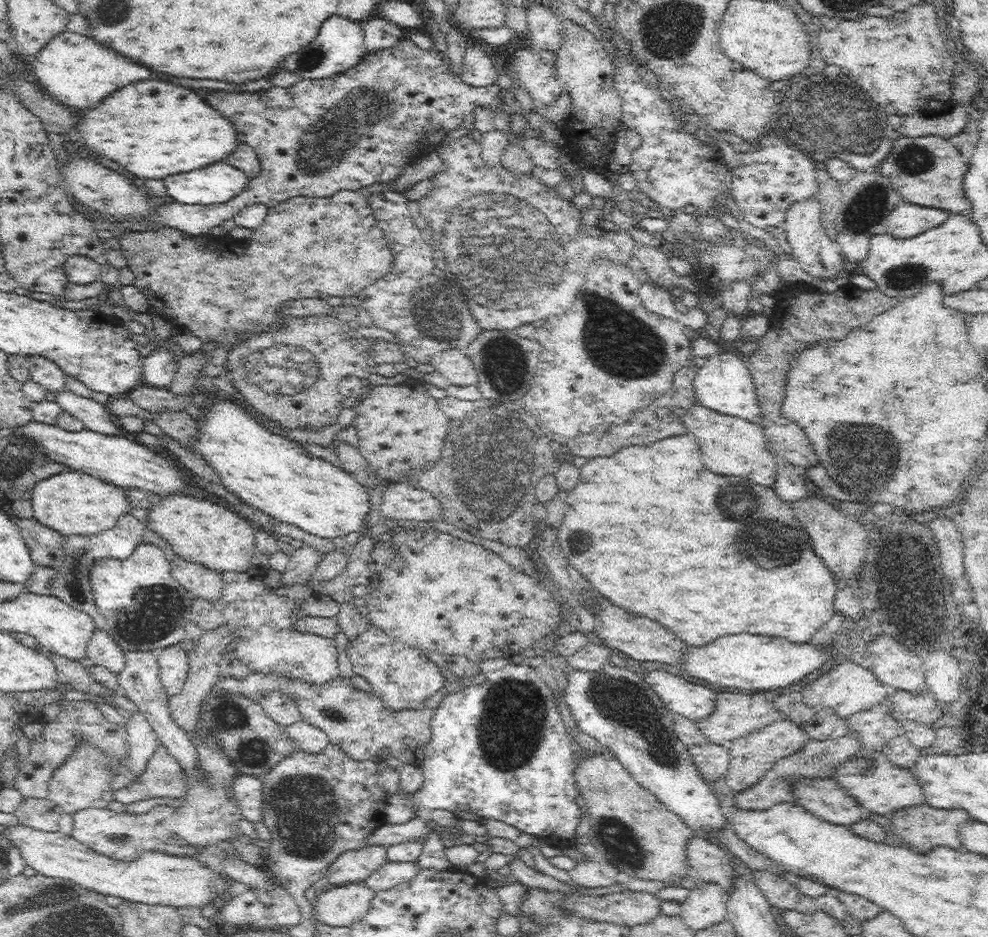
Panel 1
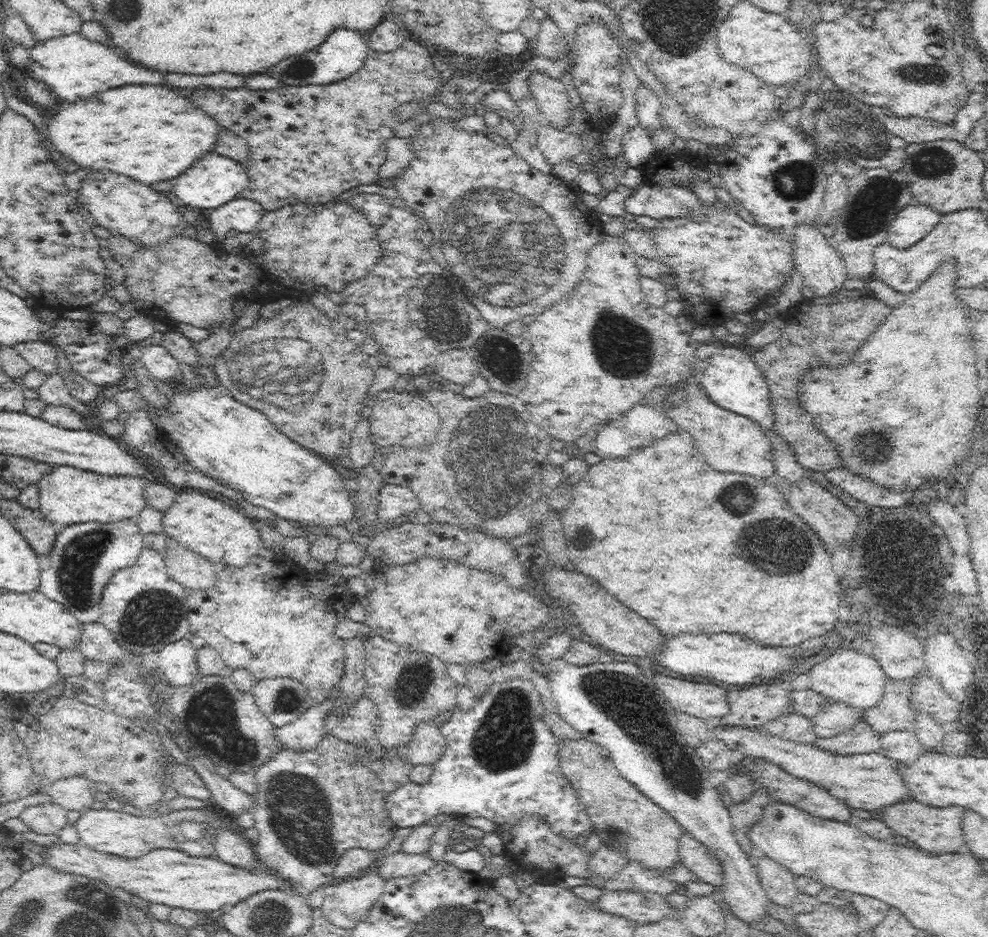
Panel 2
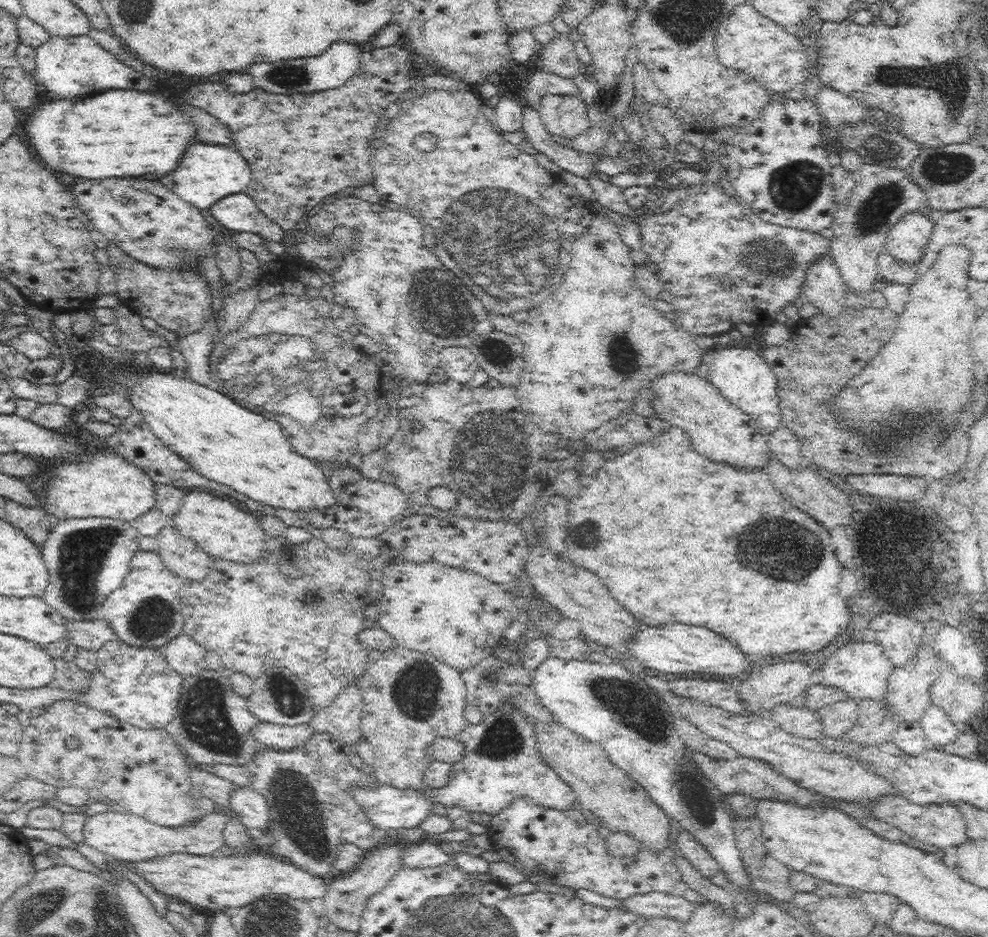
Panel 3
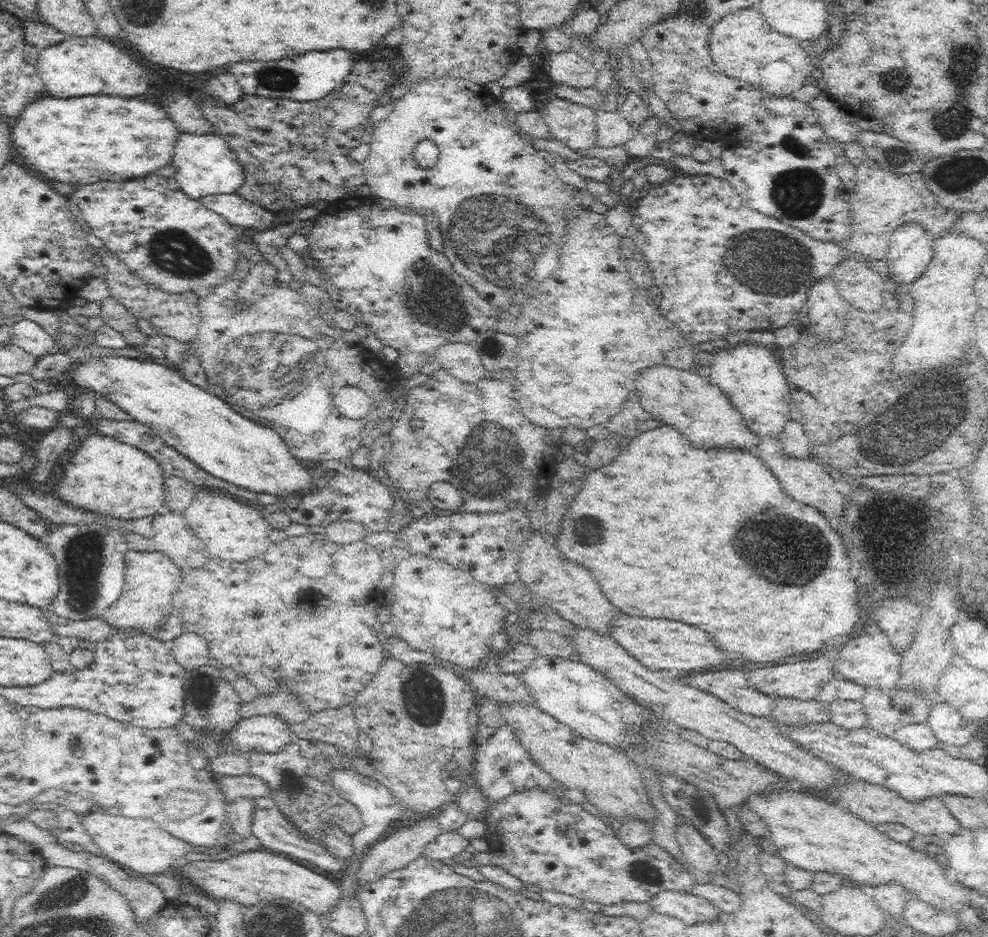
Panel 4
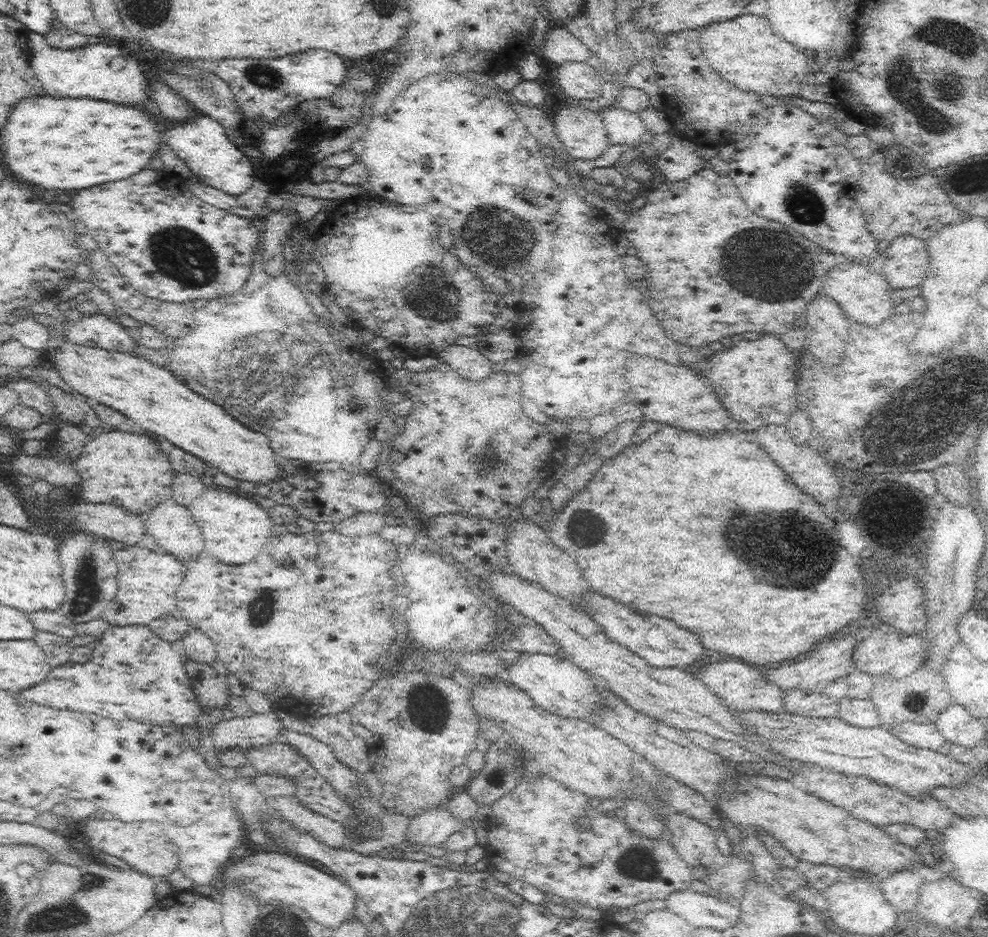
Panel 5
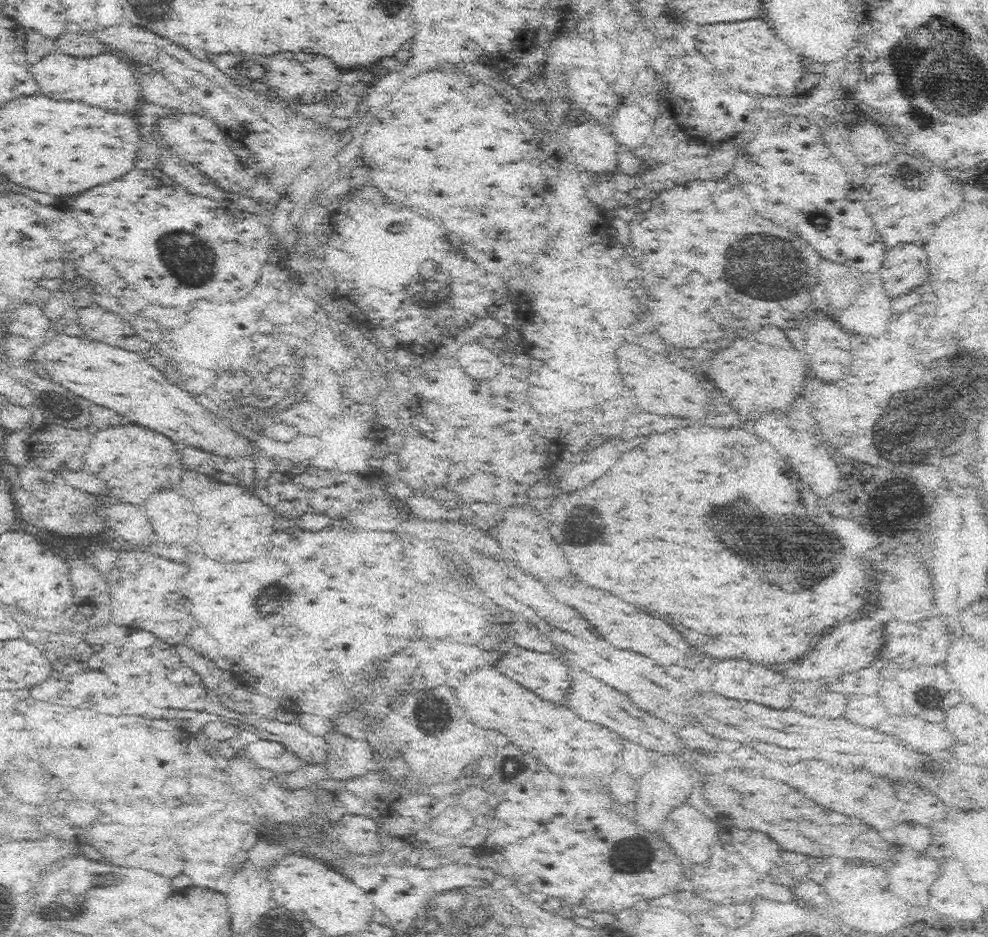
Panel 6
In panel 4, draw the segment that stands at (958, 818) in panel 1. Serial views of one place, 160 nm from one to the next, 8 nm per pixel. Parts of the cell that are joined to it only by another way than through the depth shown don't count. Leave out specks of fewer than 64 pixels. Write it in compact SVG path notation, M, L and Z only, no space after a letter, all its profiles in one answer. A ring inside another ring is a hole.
M848 780L846 786L842 788L842 802L854 812L858 814L862 820L872 820L872 822L900 822L908 828L912 828L914 832L920 834L954 834L958 830L958 822L956 818L950 814L950 810L946 808L946 804L938 798L928 798L924 802L906 802L902 800L896 792L884 788L884 786L874 786L870 782L862 782L862 780Z

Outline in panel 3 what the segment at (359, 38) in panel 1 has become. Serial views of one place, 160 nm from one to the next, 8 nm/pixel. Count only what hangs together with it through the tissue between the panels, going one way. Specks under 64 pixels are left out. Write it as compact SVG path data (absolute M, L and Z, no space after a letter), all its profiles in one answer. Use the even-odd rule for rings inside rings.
M334 42L330 50L316 58L296 58L296 60L284 60L284 62L262 62L250 68L250 74L254 77L255 86L274 94L310 94L318 90L330 90L342 84L354 76L361 61L362 50L358 44L352 42Z

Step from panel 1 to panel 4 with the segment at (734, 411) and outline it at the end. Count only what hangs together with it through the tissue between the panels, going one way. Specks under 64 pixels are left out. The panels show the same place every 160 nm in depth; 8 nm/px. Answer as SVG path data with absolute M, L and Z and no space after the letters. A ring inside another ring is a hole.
M748 344L716 352L716 362L710 374L710 381L732 400L748 428L760 439L776 437L783 432L785 424L789 421L788 412L792 395L786 375L782 374L782 366L778 364L770 348L764 348L762 344L758 346Z

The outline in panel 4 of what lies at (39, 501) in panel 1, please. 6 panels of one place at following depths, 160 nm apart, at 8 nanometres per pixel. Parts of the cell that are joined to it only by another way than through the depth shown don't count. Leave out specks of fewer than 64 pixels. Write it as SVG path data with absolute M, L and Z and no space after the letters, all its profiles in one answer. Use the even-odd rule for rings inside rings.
M100 434L90 435L80 443L63 469L62 480L54 493L66 504L84 511L135 521L164 509L164 482L162 467L156 459L117 438Z

